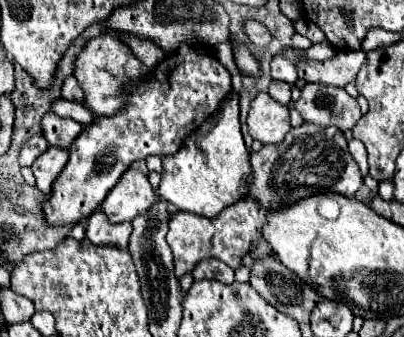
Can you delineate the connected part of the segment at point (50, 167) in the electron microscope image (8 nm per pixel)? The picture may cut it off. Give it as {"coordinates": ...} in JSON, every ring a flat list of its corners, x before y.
{"coordinates":[[49,148,45,150,31,166,35,178,37,178,37,188,43,192,43,194,51,194,51,188,53,188,53,182,55,178,61,174,61,170,65,168,69,160,69,152,67,150,59,150,59,148]]}

